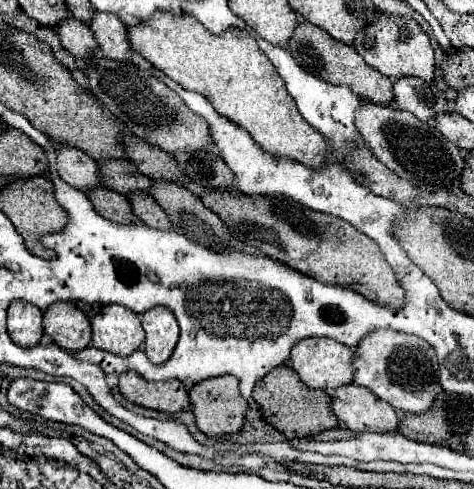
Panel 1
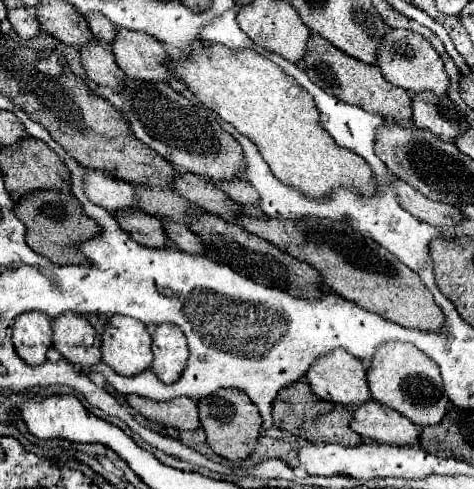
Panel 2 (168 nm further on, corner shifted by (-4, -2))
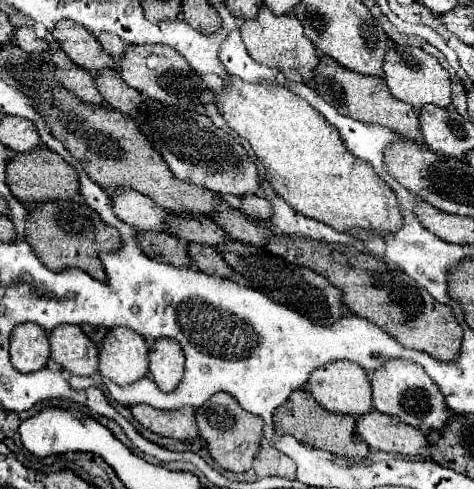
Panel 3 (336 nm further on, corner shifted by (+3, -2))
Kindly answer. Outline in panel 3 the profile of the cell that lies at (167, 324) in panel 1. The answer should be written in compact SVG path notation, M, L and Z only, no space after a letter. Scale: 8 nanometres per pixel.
M158 338L150 346L150 376L162 392L172 392L184 372L184 352L174 338Z

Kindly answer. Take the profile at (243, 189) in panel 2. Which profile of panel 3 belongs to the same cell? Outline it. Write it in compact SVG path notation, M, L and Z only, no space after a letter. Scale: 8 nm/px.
M248 194L240 198L240 210L250 218L260 218L260 220L268 220L272 216L270 202L258 194Z

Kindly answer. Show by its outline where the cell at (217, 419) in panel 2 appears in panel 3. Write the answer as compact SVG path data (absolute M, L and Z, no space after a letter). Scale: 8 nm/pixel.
M216 392L202 408L196 410L196 422L200 436L208 442L208 452L214 462L230 472L246 472L252 468L262 440L264 420L260 416L248 414L230 394Z

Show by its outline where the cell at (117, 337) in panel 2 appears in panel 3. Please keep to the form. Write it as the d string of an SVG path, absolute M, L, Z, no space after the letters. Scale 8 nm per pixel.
M124 326L112 328L102 340L100 374L124 386L148 374L148 344L146 340Z

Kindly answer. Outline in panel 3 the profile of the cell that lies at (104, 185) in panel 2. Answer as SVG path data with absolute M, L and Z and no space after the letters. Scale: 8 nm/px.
M118 188L110 194L114 214L136 230L166 230L166 210L132 188Z

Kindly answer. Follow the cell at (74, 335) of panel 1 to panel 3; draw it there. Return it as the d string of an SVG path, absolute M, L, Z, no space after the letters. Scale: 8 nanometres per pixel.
M60 324L52 330L50 350L54 362L70 374L90 376L98 370L98 348L76 324Z

